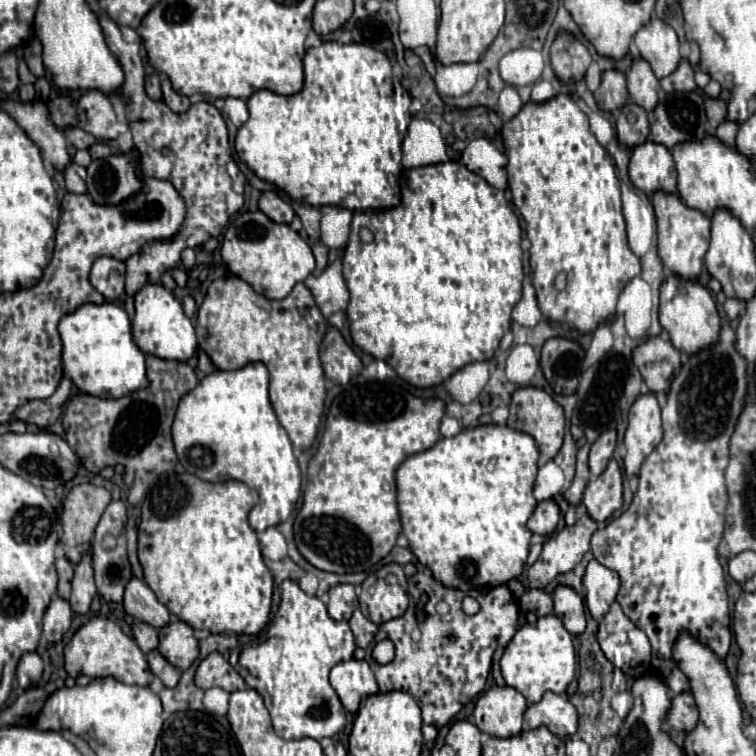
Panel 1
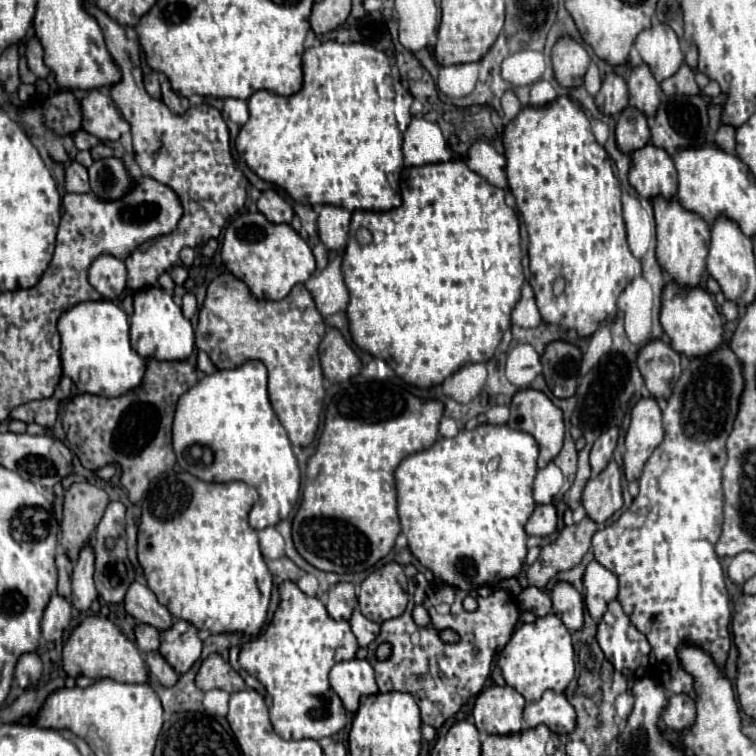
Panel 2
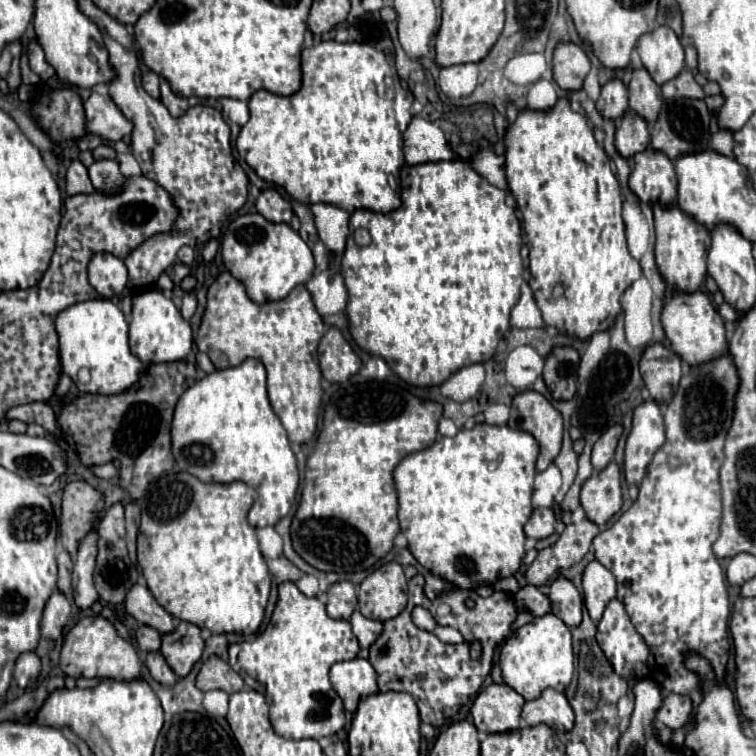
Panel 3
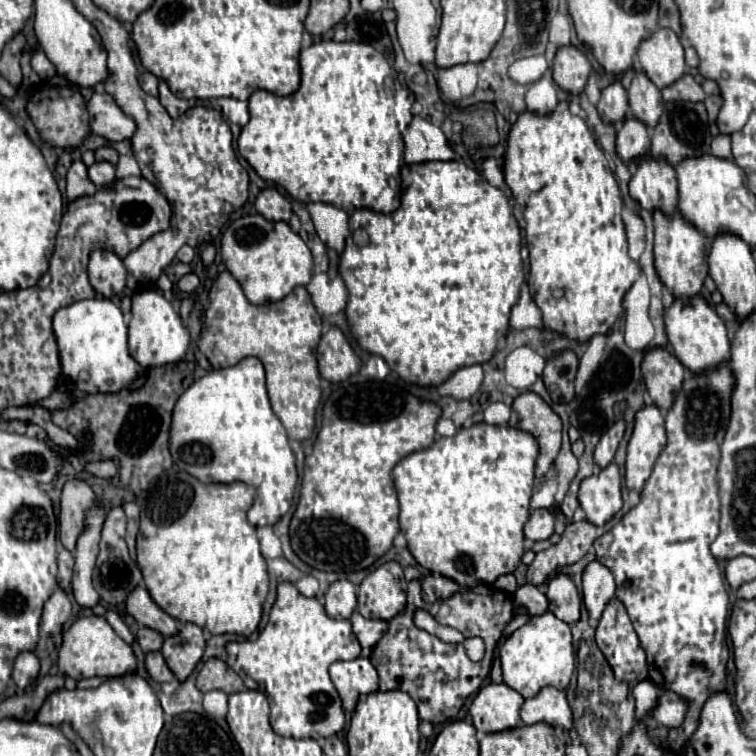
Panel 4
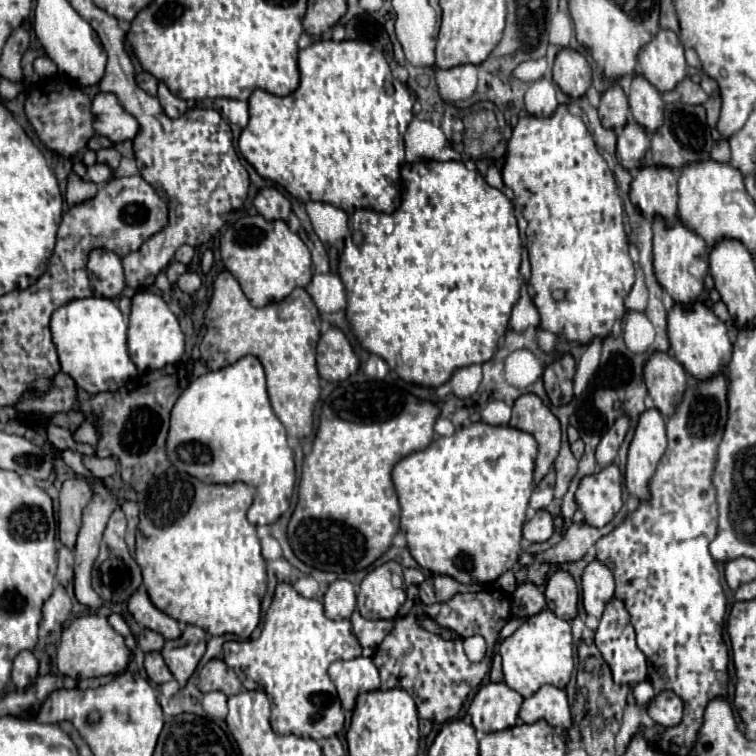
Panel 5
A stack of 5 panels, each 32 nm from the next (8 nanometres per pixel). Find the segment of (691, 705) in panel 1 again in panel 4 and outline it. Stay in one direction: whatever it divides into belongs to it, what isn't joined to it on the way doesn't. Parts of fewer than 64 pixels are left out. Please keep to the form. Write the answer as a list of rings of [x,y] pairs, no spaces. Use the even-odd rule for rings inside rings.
[[[662,692],[658,696],[658,704],[650,712],[652,718],[668,728],[676,728],[682,724],[684,714],[686,714],[686,700],[682,700],[678,694],[672,692]]]

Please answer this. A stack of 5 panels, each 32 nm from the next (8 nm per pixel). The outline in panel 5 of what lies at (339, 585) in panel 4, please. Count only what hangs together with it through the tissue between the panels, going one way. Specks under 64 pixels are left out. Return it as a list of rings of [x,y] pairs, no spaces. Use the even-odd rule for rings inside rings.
[[[336,580],[324,594],[324,612],[328,618],[350,618],[356,608],[356,594],[348,580]]]

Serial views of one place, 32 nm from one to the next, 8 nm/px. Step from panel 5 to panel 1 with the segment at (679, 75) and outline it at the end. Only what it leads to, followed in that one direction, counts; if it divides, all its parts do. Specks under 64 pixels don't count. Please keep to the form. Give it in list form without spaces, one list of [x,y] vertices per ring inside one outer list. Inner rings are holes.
[[[652,18],[644,28],[634,36],[634,42],[640,50],[640,56],[652,66],[656,78],[666,78],[680,64],[680,44],[678,36],[666,22]]]

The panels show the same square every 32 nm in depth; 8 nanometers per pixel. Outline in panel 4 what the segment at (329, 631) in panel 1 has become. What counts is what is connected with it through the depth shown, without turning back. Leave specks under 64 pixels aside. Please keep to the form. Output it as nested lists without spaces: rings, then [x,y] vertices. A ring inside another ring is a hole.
[[[282,582],[278,584],[276,602],[260,636],[240,644],[238,666],[268,696],[270,724],[276,734],[318,740],[334,736],[344,728],[342,702],[330,682],[328,666],[334,660],[354,660],[358,656],[360,642],[352,632],[350,620],[328,618],[316,598],[306,598],[294,584]]]

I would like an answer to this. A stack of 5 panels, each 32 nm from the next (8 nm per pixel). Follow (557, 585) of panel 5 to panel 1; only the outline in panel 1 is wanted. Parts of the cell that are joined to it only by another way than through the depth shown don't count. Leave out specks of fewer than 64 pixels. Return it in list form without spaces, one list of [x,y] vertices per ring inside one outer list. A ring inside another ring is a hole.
[[[558,586],[552,592],[554,598],[554,614],[562,620],[570,634],[580,634],[586,628],[584,618],[584,602],[576,590],[568,590],[568,586]]]

